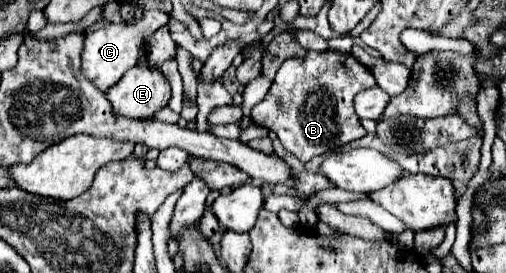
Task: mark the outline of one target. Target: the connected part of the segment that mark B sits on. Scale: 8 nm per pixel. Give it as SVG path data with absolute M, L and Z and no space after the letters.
M308 52L304 60L288 58L266 98L252 108L252 122L276 132L282 146L298 160L308 162L312 156L334 152L340 146L366 134L354 112L354 96L376 84L372 72L352 54Z

